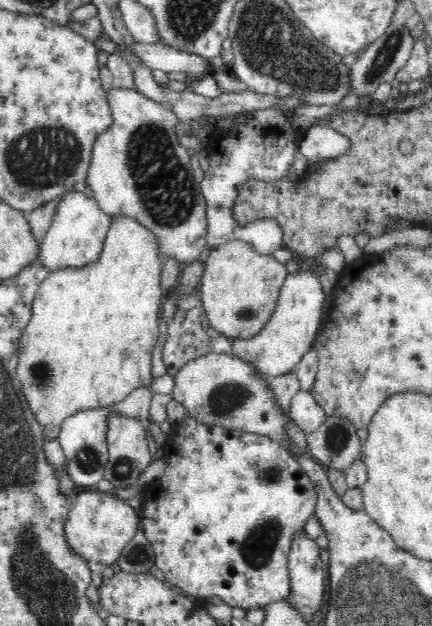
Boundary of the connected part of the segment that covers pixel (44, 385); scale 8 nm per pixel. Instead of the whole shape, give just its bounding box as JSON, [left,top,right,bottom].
[17,217,166,441]

